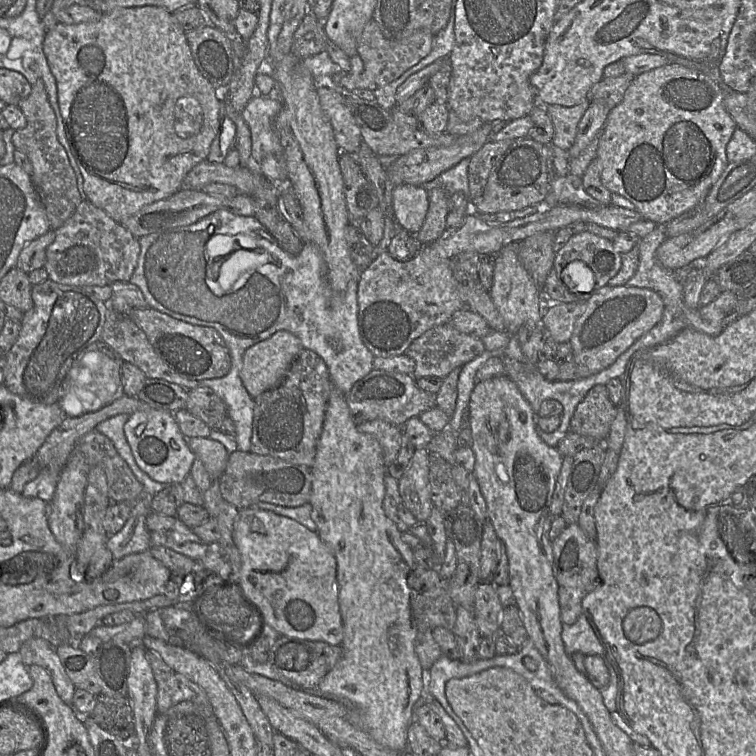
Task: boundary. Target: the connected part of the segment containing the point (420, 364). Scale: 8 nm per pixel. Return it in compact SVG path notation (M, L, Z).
M449 324L435 326L427 330L409 346L405 355L415 362L413 377L439 377L444 379L454 369L464 366L485 351L481 339L462 333Z

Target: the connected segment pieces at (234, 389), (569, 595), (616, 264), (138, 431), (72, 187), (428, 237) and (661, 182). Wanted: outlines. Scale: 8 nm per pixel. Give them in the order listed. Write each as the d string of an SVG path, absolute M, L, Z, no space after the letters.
M217 210L208 214L207 216L203 217L202 219L198 220L193 224L148 234L140 237L138 240L140 244L140 254L138 257L137 266L131 275L129 282L135 284L140 288L148 306L162 313L165 313L175 319L193 325L212 327L216 329L223 338L229 350L231 357L230 371L221 378L212 378L198 381L199 387L208 387L212 389L220 398L222 398L226 402L228 406L228 417L234 421L236 426L236 438L226 436L218 429L211 429L209 437L213 440L220 442L229 452L229 454L236 450L249 452L251 448L254 398L251 397L240 377L240 371L243 366L244 354L251 346L268 339L277 331L285 330L291 332L301 340L304 349L315 352L325 361L329 370L330 379L333 383L333 386L337 388L338 391L341 392L344 396L347 396L347 394L351 391L352 387L358 381L366 377L374 369L373 362L375 356L364 345L361 339L358 324L359 305L357 298L357 287L360 274L348 283L348 286L343 293L333 293L326 280L326 268L323 255L319 248L312 242L304 242L301 252L297 255L291 255L285 252L278 245L276 239L254 216L237 215L227 210Z
M578 523L567 525L552 542L554 576L558 584L558 596L563 624L572 625L582 614L582 600L597 585L597 545L589 539Z
M588 231L572 235L556 253L553 269L561 279L562 271L572 261L584 262L595 276L595 289L606 286L621 269L622 258L610 240Z
M155 408L137 411L125 423L124 434L139 468L151 479L167 484L181 483L190 474L195 454L188 446L174 413Z
M39 79L32 85L30 95L18 107L25 115L27 124L14 131L12 142L30 160L33 168L32 184L45 208L51 230L57 230L74 213L82 199L77 188L76 175L57 138L56 115L49 103L43 80Z
M440 188L427 190L429 207L421 229L415 235L421 244L436 241L446 229L446 218L450 211L448 196Z
M677 63L643 72L635 76L625 91L623 100L609 112L605 125L599 135L596 161L598 162L602 184L611 192L631 201L643 220L664 225L704 201L711 187L717 182L728 165L726 147L737 124L724 107L726 92L708 74Z

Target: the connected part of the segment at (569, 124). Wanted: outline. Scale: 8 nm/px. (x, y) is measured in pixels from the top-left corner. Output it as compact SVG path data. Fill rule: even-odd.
M590 99L573 107L560 105L544 106L554 126L552 143L564 151L568 151L575 141L578 124L587 111Z

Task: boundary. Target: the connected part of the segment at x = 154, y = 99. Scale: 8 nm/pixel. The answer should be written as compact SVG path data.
M158 6L118 8L103 14L98 21L73 25L57 23L46 33L43 50L56 80L65 136L83 177L86 199L105 211L116 222L122 223L144 206L178 192L186 174L196 164L207 158L210 145L221 125L220 101L217 98L217 89L200 73L194 61L186 32L179 25L173 13Z

